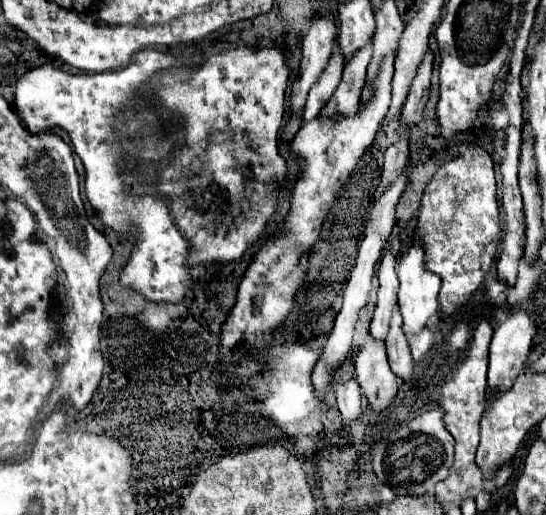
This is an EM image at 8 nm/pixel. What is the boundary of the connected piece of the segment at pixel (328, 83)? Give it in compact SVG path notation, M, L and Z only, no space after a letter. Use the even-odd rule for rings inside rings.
M336 52L330 56L326 70L322 72L322 76L318 78L318 82L312 86L312 90L308 94L308 100L304 106L304 122L316 118L320 114L320 110L326 106L326 102L334 94L336 86L340 84L342 70L344 70L344 56L342 56L342 52Z

